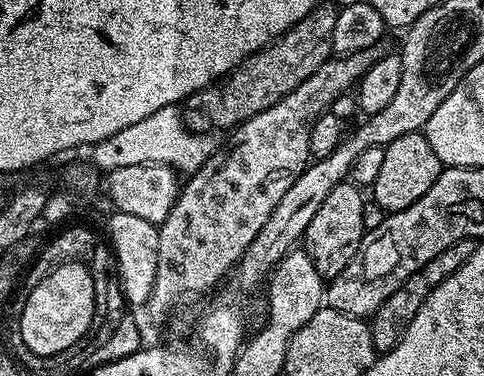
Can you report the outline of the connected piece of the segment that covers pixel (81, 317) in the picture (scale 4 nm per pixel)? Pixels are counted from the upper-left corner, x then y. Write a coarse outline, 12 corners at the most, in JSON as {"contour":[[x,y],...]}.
{"contour":[[88,263],[51,270],[19,315],[40,356],[83,338],[96,309]]}

